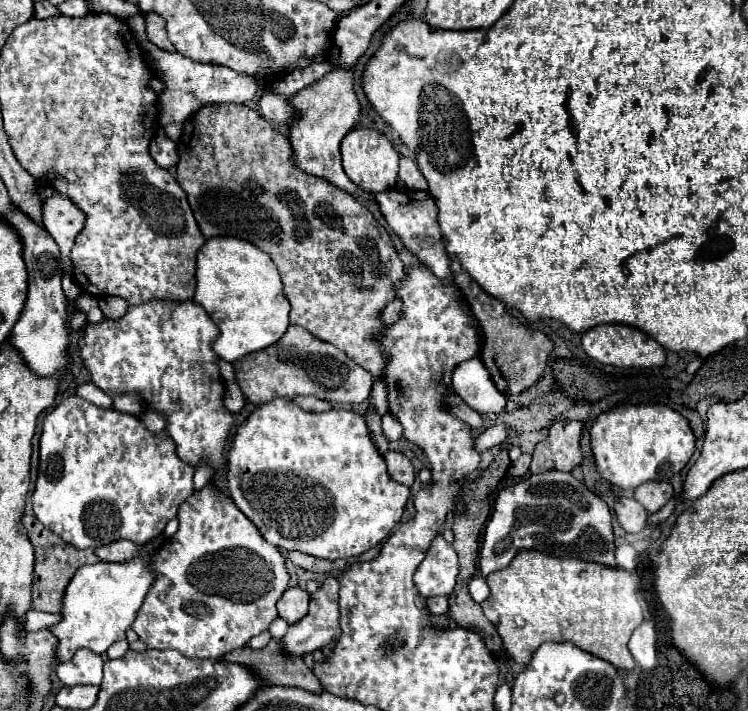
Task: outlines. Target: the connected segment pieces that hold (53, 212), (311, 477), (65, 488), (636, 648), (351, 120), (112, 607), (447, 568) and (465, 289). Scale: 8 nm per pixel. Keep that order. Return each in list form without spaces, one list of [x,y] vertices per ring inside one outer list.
[[[54,193],[52,197],[42,201],[42,225],[60,247],[66,273],[72,273],[72,263],[68,253],[74,245],[76,235],[84,225],[84,213],[70,199]]]
[[[274,399],[274,401],[266,403],[266,407],[258,407],[238,427],[236,435],[232,437],[230,449],[228,449],[228,493],[230,493],[232,501],[236,503],[236,507],[258,527],[258,531],[262,533],[262,537],[268,543],[272,543],[280,549],[286,549],[286,551],[298,549],[302,553],[308,553],[308,555],[318,557],[318,559],[328,559],[328,561],[358,557],[358,555],[366,553],[368,549],[376,547],[378,543],[382,543],[388,537],[388,533],[394,529],[394,525],[400,521],[404,505],[410,497],[408,487],[390,481],[384,457],[378,453],[372,439],[368,437],[368,427],[366,427],[364,417],[360,413],[346,411],[346,409],[332,409],[332,411],[326,411],[326,413],[310,413],[310,411],[302,411],[300,407],[296,407],[290,399]]]
[[[70,397],[54,407],[44,419],[32,509],[44,527],[76,549],[96,549],[118,539],[146,545],[164,531],[166,523],[176,517],[178,507],[194,493],[192,477],[194,467],[178,459],[174,441],[168,435],[156,437],[130,413],[116,411],[114,407],[104,409],[86,399]]]
[[[644,621],[632,635],[630,643],[630,653],[636,659],[636,663],[644,669],[650,671],[658,665],[656,659],[656,631],[654,631],[654,623],[652,621]]]
[[[334,71],[326,75],[324,79],[316,81],[314,85],[308,85],[306,89],[294,93],[288,99],[288,105],[294,109],[292,119],[288,121],[288,143],[292,147],[292,159],[290,163],[306,173],[324,177],[326,181],[346,189],[352,195],[360,195],[362,199],[368,199],[370,195],[358,189],[344,173],[340,163],[340,139],[356,125],[360,117],[360,105],[352,91],[352,73],[350,71]]]
[[[142,547],[142,555],[130,563],[94,563],[84,565],[76,571],[70,585],[66,587],[66,595],[62,599],[62,621],[52,625],[48,631],[58,639],[56,647],[56,661],[66,663],[74,657],[74,653],[82,647],[104,653],[112,643],[122,641],[126,629],[136,619],[138,609],[142,607],[144,595],[154,581],[154,575],[146,569],[148,559],[152,557],[152,547]]]
[[[438,533],[430,545],[426,559],[418,565],[414,573],[414,583],[424,597],[450,595],[456,587],[458,575],[458,555],[450,543]]]
[[[450,255],[450,259],[452,259],[450,265],[452,265],[454,281],[460,287],[466,301],[470,303],[472,315],[480,323],[480,329],[482,329],[482,361],[484,361],[486,369],[490,371],[496,387],[502,393],[508,393],[508,395],[518,395],[518,393],[526,391],[530,385],[534,385],[542,377],[542,373],[546,369],[548,353],[552,351],[552,341],[544,333],[526,327],[524,319],[516,311],[506,307],[498,299],[490,297],[484,289],[480,289],[480,285],[460,267],[460,263],[456,261],[454,255]]]

